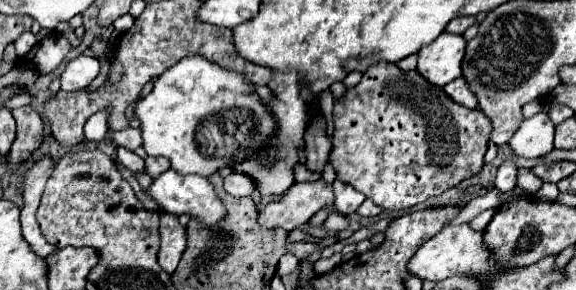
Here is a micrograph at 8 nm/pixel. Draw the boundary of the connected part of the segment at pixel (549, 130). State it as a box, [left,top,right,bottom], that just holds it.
[509,112,555,158]

